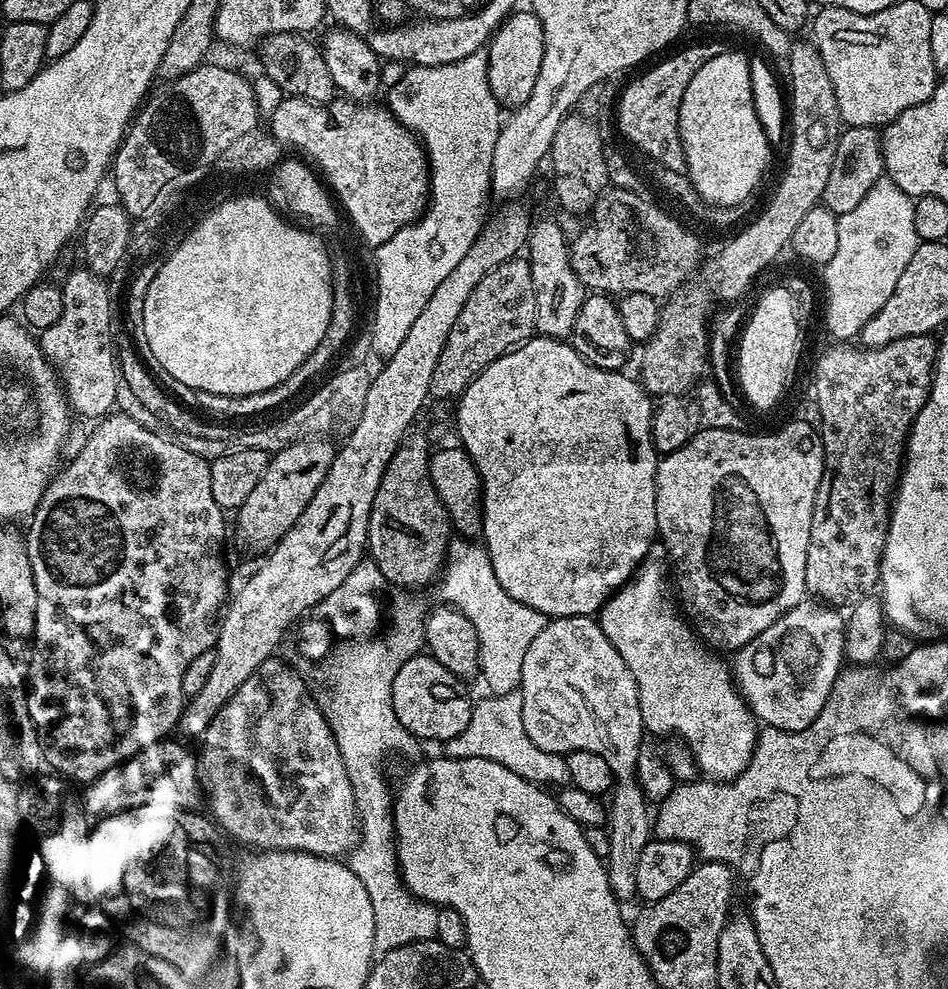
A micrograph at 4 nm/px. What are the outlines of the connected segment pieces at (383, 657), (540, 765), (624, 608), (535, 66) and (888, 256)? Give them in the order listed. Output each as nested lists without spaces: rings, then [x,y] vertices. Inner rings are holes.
[[[361,562],[358,567],[318,606],[319,615],[332,630],[334,643],[327,656],[319,661],[316,681],[311,681],[312,699],[316,701],[318,710],[326,718],[330,730],[334,734],[334,742],[338,742],[338,750],[342,754],[342,762],[346,762],[346,774],[350,774],[350,782],[354,786],[356,809],[360,815],[360,843],[352,849],[346,863],[358,874],[362,886],[366,886],[366,894],[370,894],[370,906],[374,906],[374,946],[376,952],[383,954],[390,950],[398,950],[398,946],[406,946],[423,940],[435,940],[438,930],[438,908],[435,904],[427,904],[404,885],[400,877],[400,863],[396,860],[396,827],[392,821],[393,789],[388,789],[380,771],[391,756],[416,756],[422,748],[421,741],[411,736],[398,722],[398,714],[394,714],[392,705],[392,687],[394,678],[398,678],[398,670],[410,662],[410,658],[421,655],[424,643],[424,622],[426,607],[419,600],[419,595],[408,590],[397,591],[397,596],[388,604],[388,616],[392,625],[380,633],[380,600],[376,595],[386,588],[384,575],[378,566],[371,562]]]
[[[519,690],[510,694],[485,695],[485,700],[476,700],[472,706],[470,723],[462,734],[443,741],[443,755],[453,756],[455,760],[466,758],[490,758],[490,762],[498,762],[498,766],[506,766],[506,770],[514,770],[514,774],[531,784],[541,786],[567,785],[570,781],[570,770],[566,770],[564,756],[558,752],[538,750],[534,742],[530,742],[530,734],[526,734],[526,726],[522,726],[522,694]]]
[[[662,542],[652,543],[648,555],[645,556],[644,561],[637,566],[631,578],[629,578],[629,580],[605,602],[604,607],[600,609],[598,613],[600,629],[604,631],[606,638],[610,638],[610,642],[614,642],[614,650],[618,650],[618,654],[622,654],[622,662],[626,662],[626,666],[630,666],[630,674],[634,674],[634,682],[638,686],[638,702],[642,710],[642,722],[644,723],[645,729],[647,729],[651,735],[653,732],[656,736],[674,736],[670,738],[679,738],[686,745],[687,751],[692,754],[696,761],[697,769],[699,769],[707,779],[713,782],[731,782],[734,777],[746,768],[750,762],[750,758],[754,754],[754,746],[756,745],[758,735],[758,720],[752,715],[752,711],[748,708],[747,702],[740,695],[729,665],[727,663],[724,665],[723,662],[716,657],[719,655],[696,635],[691,623],[682,615],[682,608],[678,603],[678,596],[674,591],[673,581],[670,579],[670,564],[669,561],[665,559],[667,556],[668,551]]]
[[[516,10],[505,16],[486,45],[490,90],[504,106],[526,102],[530,98],[530,90],[534,90],[534,82],[538,82],[538,70],[542,70],[542,22],[536,17],[535,12],[520,11]]]
[[[881,178],[869,193],[862,198],[858,206],[849,213],[839,216],[838,222],[838,250],[830,262],[823,265],[824,292],[828,295],[828,301],[823,301],[824,324],[828,332],[836,342],[852,342],[859,337],[862,326],[882,310],[886,298],[894,294],[894,286],[898,286],[898,278],[902,270],[914,258],[914,250],[921,243],[918,238],[918,230],[914,230],[914,203],[911,197],[900,189],[895,182],[887,178]]]

